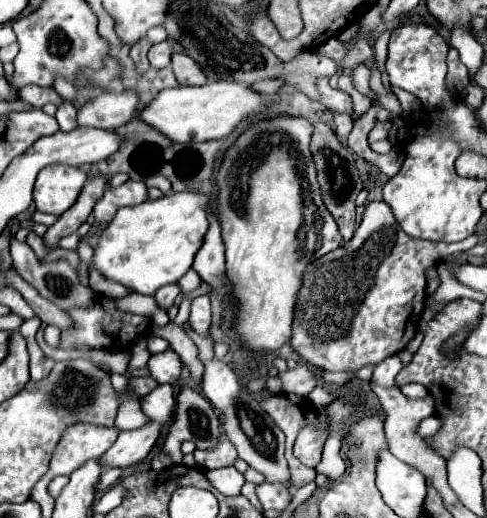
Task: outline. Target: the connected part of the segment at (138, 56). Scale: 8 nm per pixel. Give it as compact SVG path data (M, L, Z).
M147 37L139 39L139 41L131 47L131 57L133 57L133 61L135 61L135 65L137 65L137 69L139 69L141 73L147 71L147 67L149 67L149 61L147 61L147 51L149 51L149 47L151 47L151 43L149 43Z

